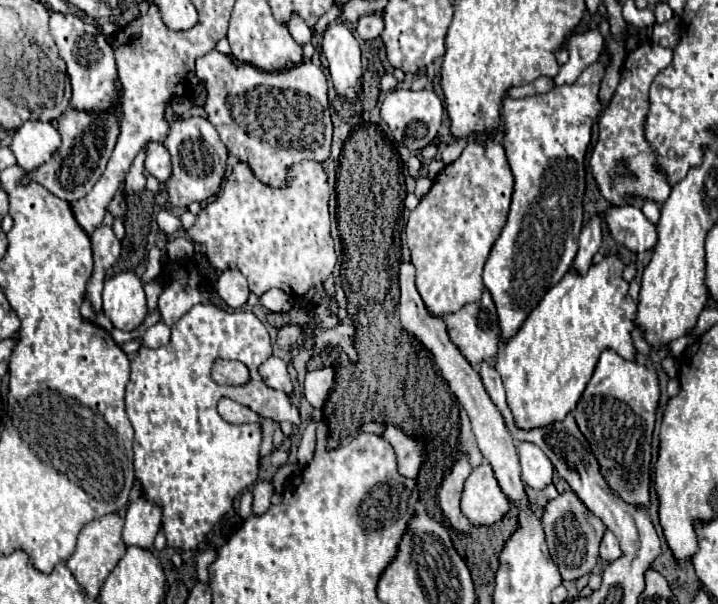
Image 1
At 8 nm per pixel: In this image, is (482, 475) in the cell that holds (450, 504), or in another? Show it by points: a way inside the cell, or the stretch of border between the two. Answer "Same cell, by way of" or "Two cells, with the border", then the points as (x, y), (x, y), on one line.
Two cells, with the border (472, 525), (468, 518), (464, 517), (461, 510), (461, 498), (465, 482), (471, 475), (474, 467)

